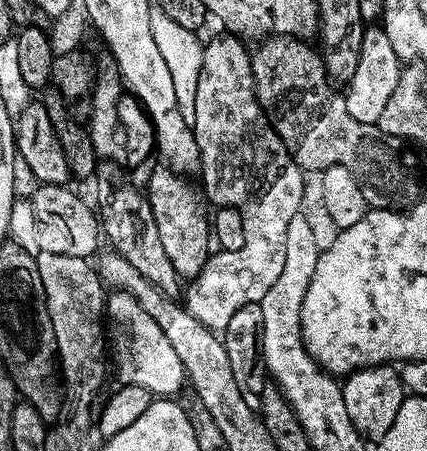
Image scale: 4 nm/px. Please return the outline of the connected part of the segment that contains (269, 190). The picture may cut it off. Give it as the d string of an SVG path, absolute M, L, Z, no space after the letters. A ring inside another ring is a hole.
M221 34L222 36L214 36L210 41L206 40L203 47L203 64L200 66L199 82L196 87L195 112L192 117L192 127L194 129L194 137L196 138L196 146L198 147L198 159L200 161L200 177L206 186L204 196L207 201L218 208L235 208L237 212L244 218L244 246L236 250L215 251L210 256L207 264L197 277L191 279L184 288L184 307L191 316L195 316L200 322L204 322L204 326L211 328L213 332L225 333L228 322L232 322L232 314L236 314L236 310L240 310L240 306L248 306L249 304L261 304L264 294L268 294L268 290L272 290L272 282L276 282L276 278L280 278L280 270L284 270L284 244L288 239L288 222L292 222L292 218L299 215L303 211L302 195L306 192L306 180L298 163L294 161L291 149L288 147L287 141L283 139L272 125L266 121L263 105L258 99L256 85L254 83L254 65L252 63L251 53L246 52L246 48L241 39L233 34Z

